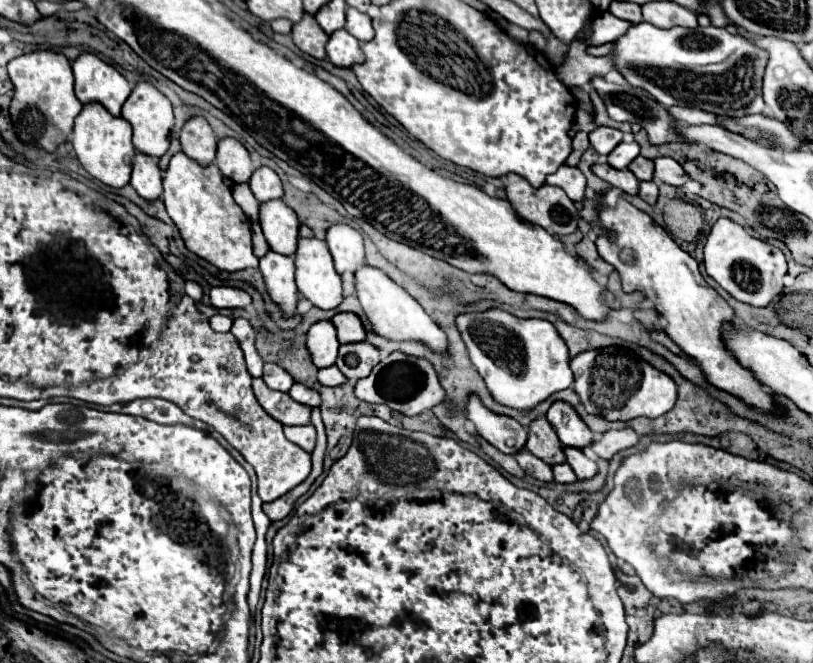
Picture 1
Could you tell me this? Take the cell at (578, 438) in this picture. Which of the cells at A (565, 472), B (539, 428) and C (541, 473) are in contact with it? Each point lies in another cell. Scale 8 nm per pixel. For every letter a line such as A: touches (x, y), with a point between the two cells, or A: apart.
A: apart
B: touches (554, 430)
C: apart

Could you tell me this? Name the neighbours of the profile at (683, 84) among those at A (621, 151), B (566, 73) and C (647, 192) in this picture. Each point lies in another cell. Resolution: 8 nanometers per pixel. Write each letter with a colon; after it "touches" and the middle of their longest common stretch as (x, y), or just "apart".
A: apart
B: touches (614, 61)
C: apart

